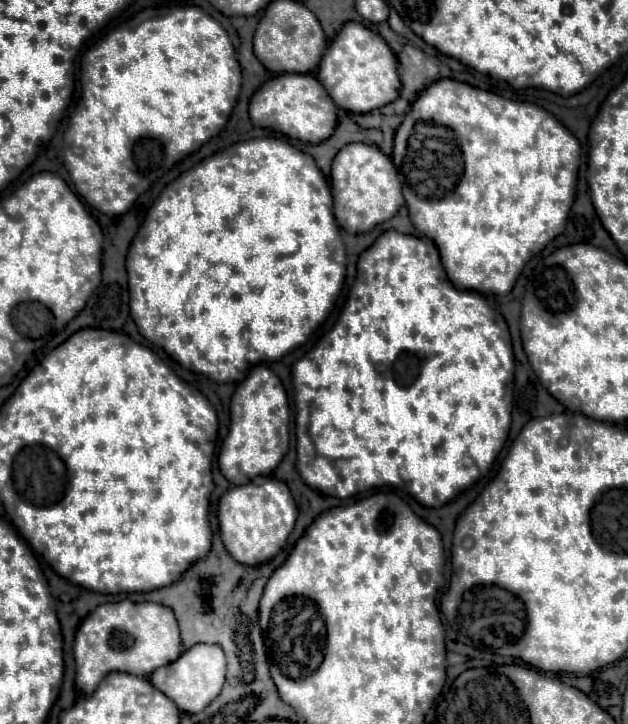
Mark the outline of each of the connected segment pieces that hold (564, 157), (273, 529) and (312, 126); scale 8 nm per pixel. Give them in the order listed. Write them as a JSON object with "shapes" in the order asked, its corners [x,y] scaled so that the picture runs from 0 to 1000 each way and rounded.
{"shapes":[[[[697,109],[691,112],[678,126],[669,128],[669,134],[656,142],[653,156],[637,170],[631,186],[627,186],[627,211],[624,222],[631,233],[640,242],[640,267],[650,283],[653,305],[659,314],[675,322],[682,330],[688,330],[701,347],[704,366],[713,377],[713,385],[726,399],[745,399],[758,405],[787,405],[787,407],[806,407],[818,396],[831,369],[844,355],[860,349],[885,325],[892,325],[901,314],[901,302],[908,294],[908,286],[914,280],[914,242],[920,233],[920,214],[924,214],[924,198],[917,189],[869,151],[850,145],[850,142],[820,140],[761,120],[752,120],[745,115],[732,115],[723,109]]],[[[411,659],[395,670],[369,673],[347,692],[350,742],[357,747],[357,756],[379,778],[401,783],[424,778],[449,758],[455,742],[468,731],[471,711],[475,706],[459,673],[433,659]]],[[[449,101],[424,112],[398,137],[401,170],[459,186],[462,192],[484,198],[510,198],[522,192],[535,175],[535,142],[522,134],[519,123],[497,104]]]]}

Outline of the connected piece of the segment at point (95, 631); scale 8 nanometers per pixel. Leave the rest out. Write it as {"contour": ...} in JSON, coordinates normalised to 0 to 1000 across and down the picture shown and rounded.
{"contour":[[[207,827],[156,836],[124,866],[118,883],[121,949],[146,960],[159,941],[178,927],[239,935],[248,921],[280,913],[290,902],[283,860],[271,838],[255,833],[213,833]]]}

